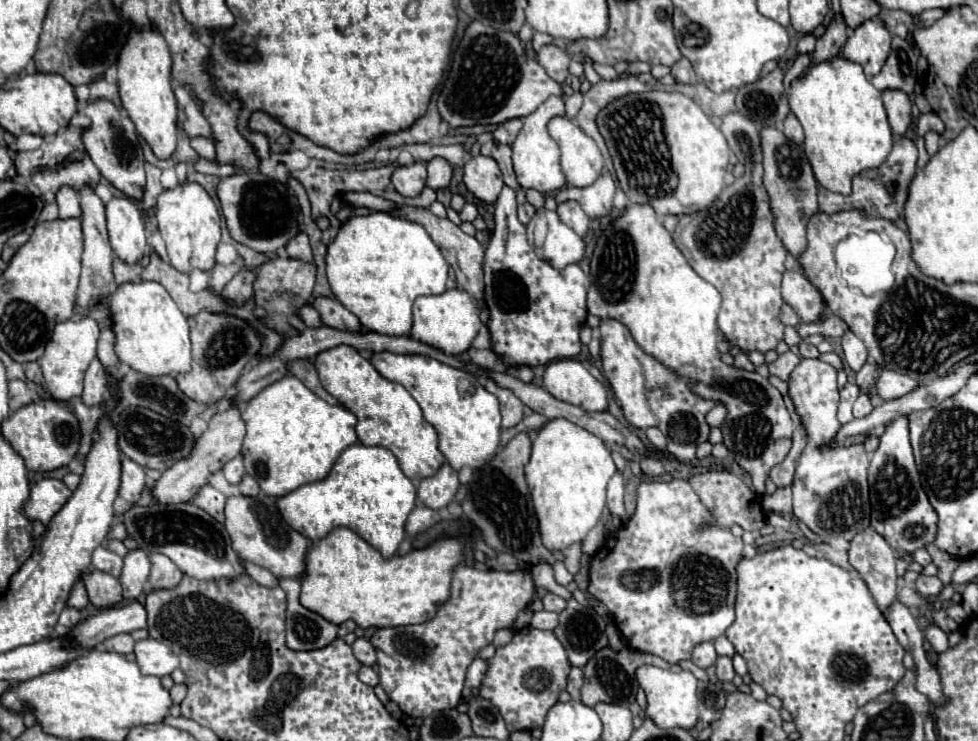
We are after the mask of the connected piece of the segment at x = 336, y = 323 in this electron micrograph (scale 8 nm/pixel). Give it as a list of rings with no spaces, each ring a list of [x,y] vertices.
[[[317,297],[313,301],[313,307],[321,313],[321,319],[325,325],[341,329],[341,331],[361,331],[361,323],[359,319],[345,309],[337,299],[329,299],[329,297]]]

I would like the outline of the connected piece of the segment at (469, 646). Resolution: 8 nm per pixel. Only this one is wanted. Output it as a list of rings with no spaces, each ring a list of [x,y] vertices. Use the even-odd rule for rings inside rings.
[[[457,565],[453,569],[451,577],[451,595],[449,599],[439,607],[437,615],[425,623],[419,625],[407,625],[407,627],[387,627],[377,629],[377,633],[371,637],[371,645],[381,653],[379,655],[379,675],[381,675],[381,687],[389,695],[393,703],[399,705],[399,709],[411,717],[427,717],[435,711],[443,709],[455,709],[461,701],[465,671],[469,663],[475,659],[475,655],[487,647],[493,641],[493,635],[497,629],[511,627],[517,613],[523,611],[535,593],[535,583],[531,577],[531,571],[517,569],[517,571],[479,571],[475,567]]]

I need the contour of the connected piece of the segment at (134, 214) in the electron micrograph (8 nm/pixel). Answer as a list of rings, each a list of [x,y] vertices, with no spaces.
[[[115,197],[107,203],[107,231],[115,255],[127,263],[139,263],[147,249],[145,223],[135,201]]]

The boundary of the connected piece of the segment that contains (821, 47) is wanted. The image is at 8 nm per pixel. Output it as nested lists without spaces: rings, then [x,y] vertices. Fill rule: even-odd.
[[[835,15],[833,21],[827,25],[825,33],[817,39],[817,49],[811,57],[811,63],[819,63],[819,61],[827,61],[833,59],[835,55],[839,55],[839,51],[843,49],[843,43],[847,41],[847,25],[843,21],[843,15]]]

